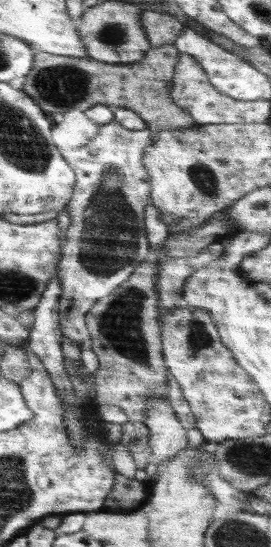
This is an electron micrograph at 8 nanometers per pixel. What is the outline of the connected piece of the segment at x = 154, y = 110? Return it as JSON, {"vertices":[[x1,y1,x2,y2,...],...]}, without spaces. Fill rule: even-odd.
{"vertices":[[174,44,149,47,143,59,133,63,101,62,91,57,36,53,23,90,50,116,57,112,85,112,95,104,131,108,145,120,147,130,187,128,197,124,189,112,173,102,167,82,171,81,180,52]]}

